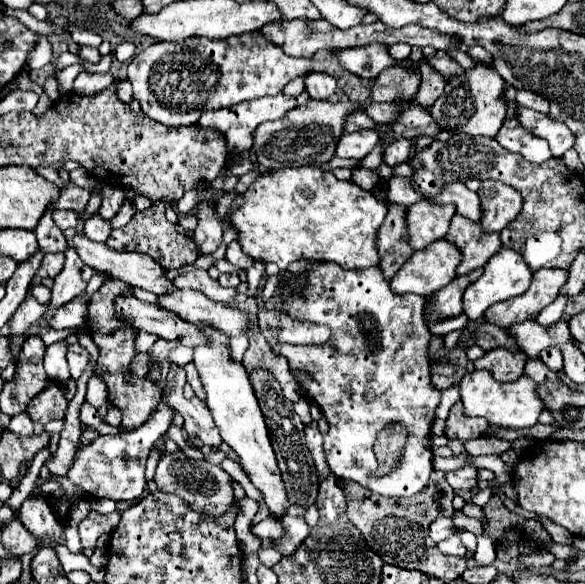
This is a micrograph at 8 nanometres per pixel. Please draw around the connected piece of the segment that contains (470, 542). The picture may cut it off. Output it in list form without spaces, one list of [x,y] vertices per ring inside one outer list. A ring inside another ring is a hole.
[[[465,531],[465,533],[461,533],[461,541],[463,541],[465,549],[467,549],[465,559],[467,559],[467,561],[469,561],[469,559],[473,559],[473,553],[475,553],[475,549],[477,549],[477,537],[475,537],[473,533]]]

